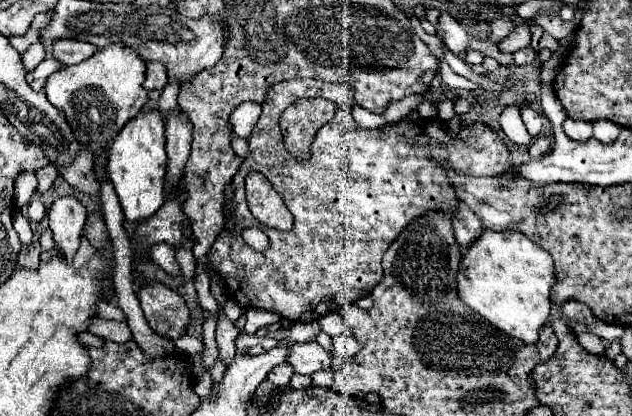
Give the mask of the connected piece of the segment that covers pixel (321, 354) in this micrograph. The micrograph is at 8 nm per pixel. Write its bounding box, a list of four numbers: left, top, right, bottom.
[289,343,333,375]

